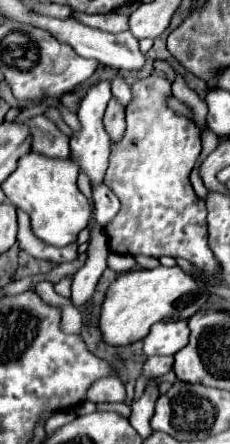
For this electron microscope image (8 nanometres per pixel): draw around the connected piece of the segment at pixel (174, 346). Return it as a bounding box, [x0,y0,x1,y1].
[143,319,189,355]

